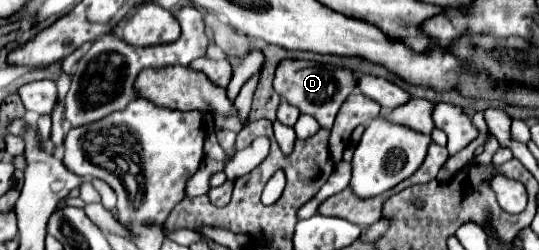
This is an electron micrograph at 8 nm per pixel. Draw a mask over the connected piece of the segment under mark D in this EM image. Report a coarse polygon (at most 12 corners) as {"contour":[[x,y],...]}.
{"contour":[[284,59],[274,91],[332,129],[350,69]]}

